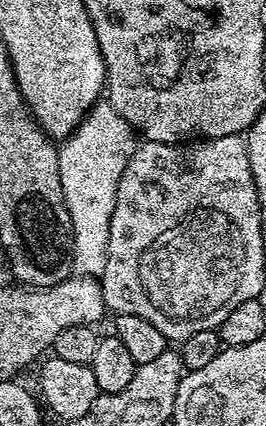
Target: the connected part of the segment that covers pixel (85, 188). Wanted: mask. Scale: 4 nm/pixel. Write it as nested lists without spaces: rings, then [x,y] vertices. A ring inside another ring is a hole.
[[[100,100],[91,107],[75,133],[59,146],[59,171],[65,204],[71,213],[75,233],[74,269],[83,276],[102,275],[109,244],[109,220],[117,200],[121,172],[135,151],[137,135],[111,103]]]

